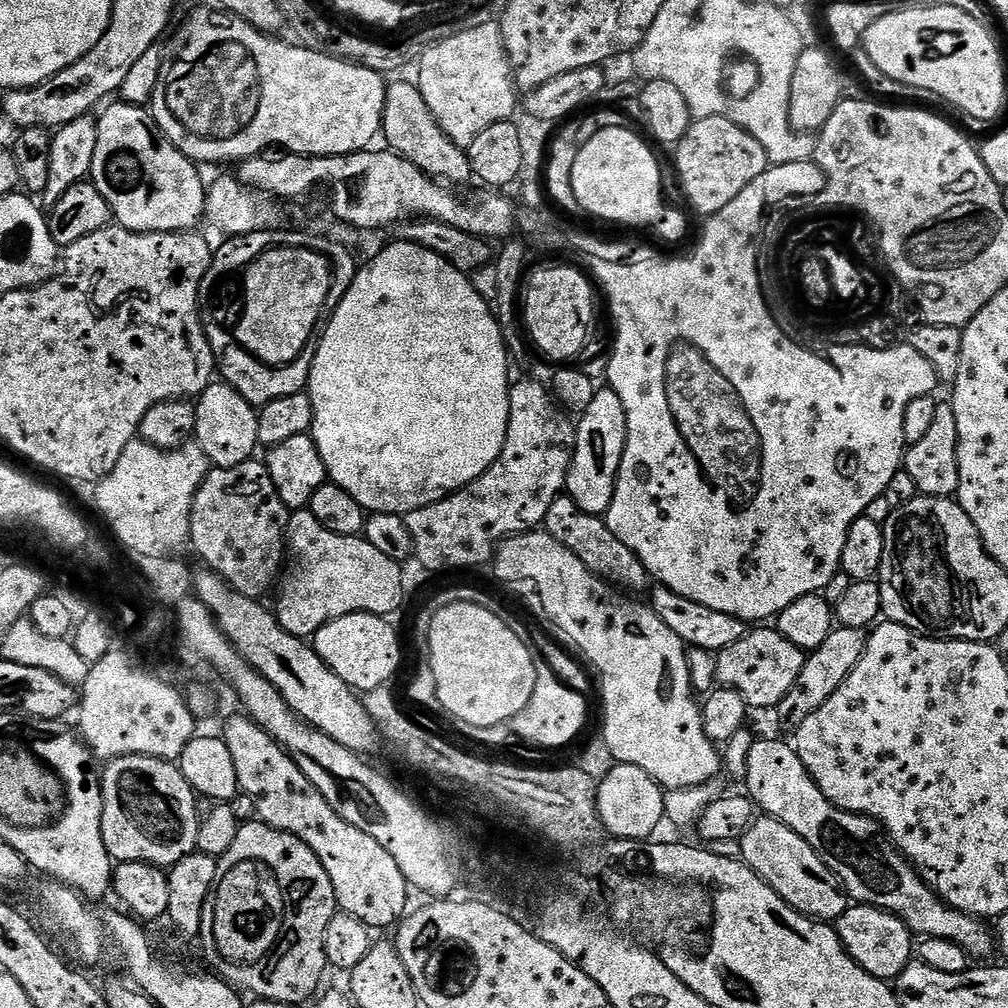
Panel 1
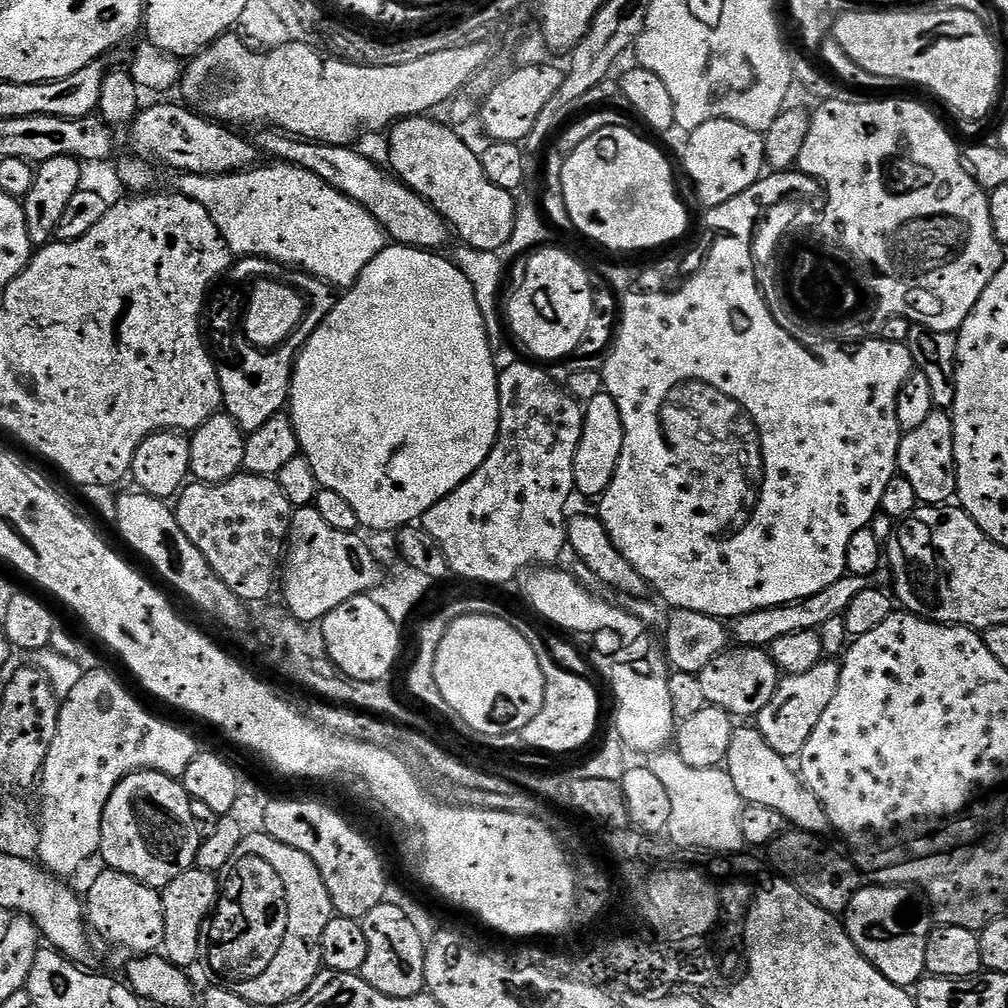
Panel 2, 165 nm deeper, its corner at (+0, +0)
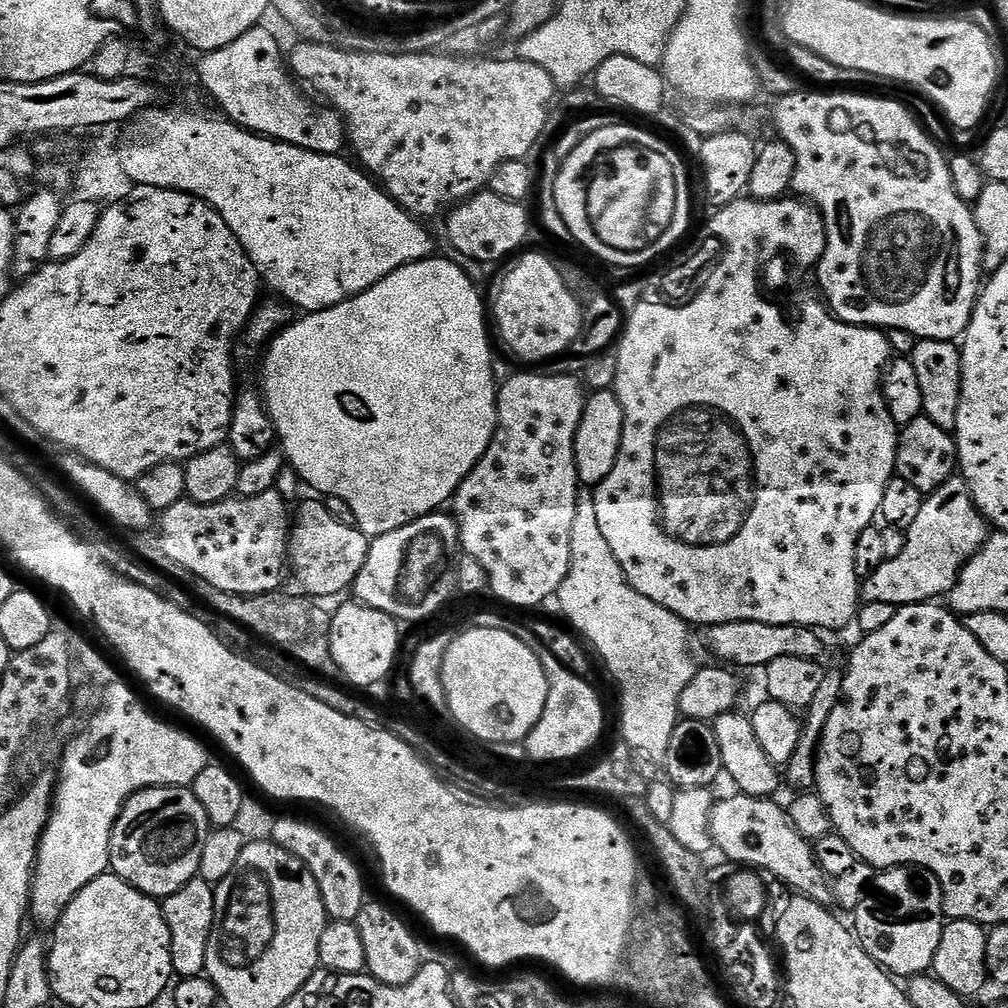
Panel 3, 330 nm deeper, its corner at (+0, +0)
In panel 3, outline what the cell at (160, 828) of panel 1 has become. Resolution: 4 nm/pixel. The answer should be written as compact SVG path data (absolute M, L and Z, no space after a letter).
M191 787L144 788L141 792L136 792L126 803L124 803L124 809L120 812L120 817L116 819L116 824L112 827L109 854L111 871L115 873L115 875L121 876L130 886L134 886L140 892L145 892L147 896L163 898L170 894L174 894L178 890L182 890L182 886L186 886L186 882L197 879L200 871L200 863L202 862L202 850L206 847L206 838L208 837L209 831L210 825L206 818L206 810L202 810L202 802L198 802L198 798L193 794Z

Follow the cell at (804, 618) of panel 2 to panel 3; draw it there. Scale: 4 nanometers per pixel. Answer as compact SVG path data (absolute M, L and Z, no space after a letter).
M952 476L938 490L927 493L918 518L906 529L906 546L893 560L884 560L874 574L863 577L860 599L863 603L890 602L897 606L927 604L947 597L960 572L990 535L984 515L978 511L963 476Z

